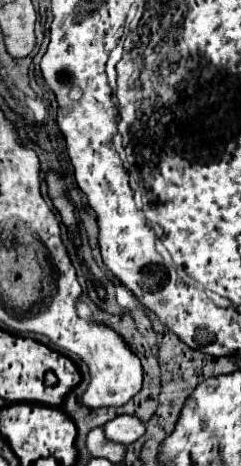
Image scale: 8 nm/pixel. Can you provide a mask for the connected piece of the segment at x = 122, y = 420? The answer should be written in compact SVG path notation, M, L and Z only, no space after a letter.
M131 415L115 417L113 421L109 421L105 425L105 435L111 441L123 443L123 445L135 443L143 433L145 433L145 423L141 419L137 419L137 417L131 417Z

